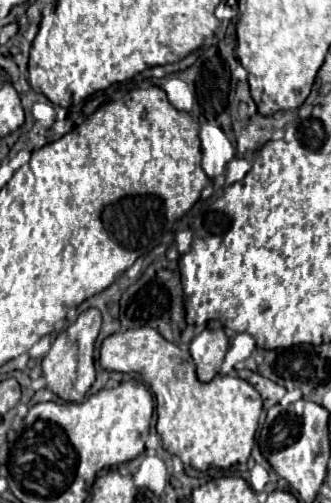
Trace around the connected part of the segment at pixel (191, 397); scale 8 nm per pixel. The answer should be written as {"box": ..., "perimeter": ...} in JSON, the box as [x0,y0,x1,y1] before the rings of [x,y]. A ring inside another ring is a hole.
{"box":[99,326,263,470],"perimeter":[[[149,326],[105,338],[99,362],[105,370],[137,372],[151,386],[157,398],[157,434],[171,456],[181,458],[195,470],[247,462],[263,412],[263,400],[247,380],[217,374],[209,382],[199,382],[191,354]]]}

